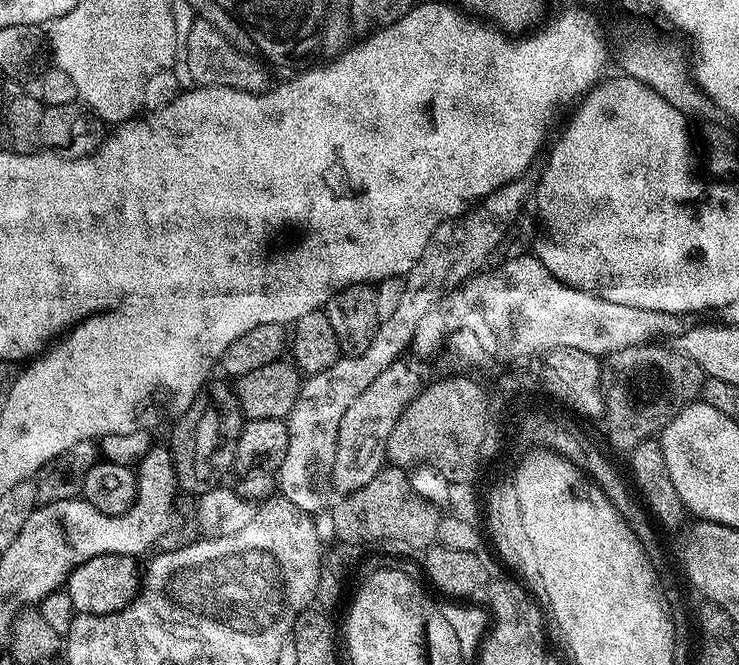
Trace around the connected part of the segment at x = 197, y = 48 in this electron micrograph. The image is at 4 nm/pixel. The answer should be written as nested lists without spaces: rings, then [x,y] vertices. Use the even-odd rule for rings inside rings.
[[[199,18],[193,21],[188,28],[188,37],[185,40],[183,37],[182,40],[182,64],[184,60],[193,85],[206,88],[237,88],[243,92],[263,92],[269,87],[269,69],[255,55],[247,56],[240,46],[228,40],[210,22]]]

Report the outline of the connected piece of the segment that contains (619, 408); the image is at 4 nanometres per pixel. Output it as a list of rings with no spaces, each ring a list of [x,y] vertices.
[[[635,344],[611,353],[606,360],[606,387],[602,392],[602,404],[604,400],[605,408],[604,432],[608,435],[609,442],[624,454],[631,453],[632,448],[641,444],[643,440],[653,439],[663,432],[664,427],[680,413],[680,410],[687,408],[704,391],[704,371],[693,360],[679,350],[670,352],[666,348],[658,348],[656,344]]]

